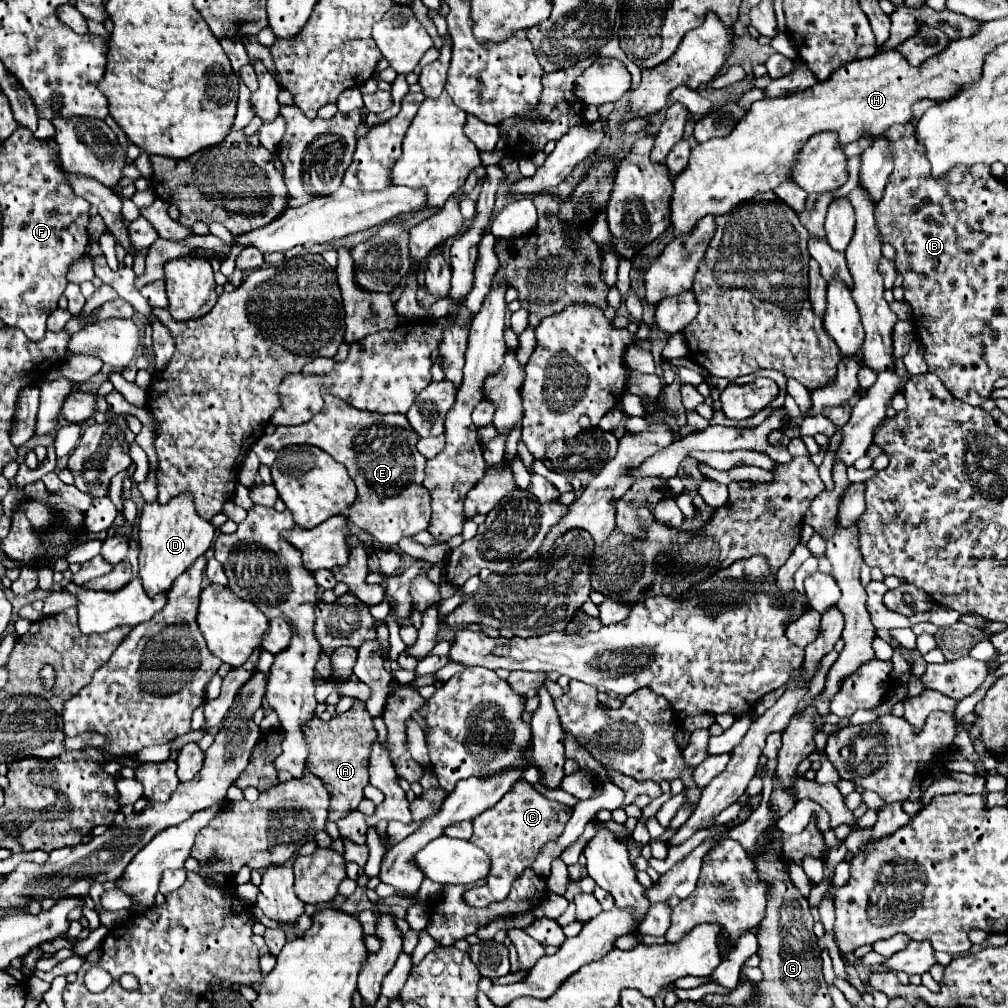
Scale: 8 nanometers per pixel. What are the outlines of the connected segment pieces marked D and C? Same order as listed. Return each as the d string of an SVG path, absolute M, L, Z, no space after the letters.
M184 492L176 498L170 498L166 504L144 502L138 514L138 542L140 542L140 578L148 596L170 590L176 576L180 576L198 556L202 556L216 534L216 528L204 520L194 506L192 494Z
M524 778L516 780L512 784L512 790L508 790L508 794L492 810L486 810L484 814L480 814L480 818L472 822L474 832L470 842L488 854L492 862L492 870L488 872L488 878L482 886L472 888L464 894L464 902L476 908L484 908L494 902L504 902L504 898L512 888L512 882L526 868L532 866L532 862L538 858L538 854L548 842L560 838L566 822L570 820L570 814L572 810L568 810L568 806L544 798Z

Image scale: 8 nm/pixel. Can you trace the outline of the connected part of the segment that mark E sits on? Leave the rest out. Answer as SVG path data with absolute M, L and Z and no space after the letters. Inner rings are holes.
M324 394L324 408L320 414L300 426L276 426L276 432L272 436L264 434L264 438L260 438L252 450L266 466L272 466L278 450L290 444L310 444L326 450L334 460L346 466L358 488L358 496L348 508L348 520L370 532L386 548L392 548L400 542L400 538L426 530L430 522L430 494L422 486L426 458L418 454L416 442L418 434L412 430L408 420L354 410L344 400L332 398L332 394ZM404 440L406 458L398 458L396 450Z

